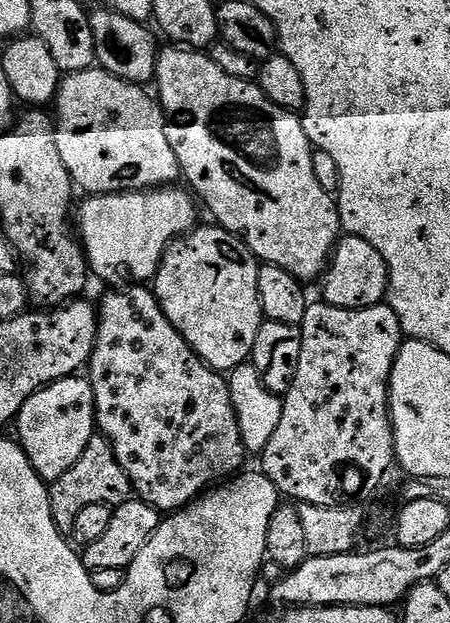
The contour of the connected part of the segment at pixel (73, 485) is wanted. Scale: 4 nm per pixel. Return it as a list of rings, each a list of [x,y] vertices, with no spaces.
[[[101,436],[88,440],[88,448],[84,448],[84,456],[60,476],[60,480],[49,483],[50,503],[52,504],[52,520],[61,534],[67,536],[72,532],[72,524],[76,524],[79,512],[88,508],[88,504],[105,504],[108,507],[119,506],[130,501],[132,487],[124,468],[116,460],[110,447],[110,441]]]

